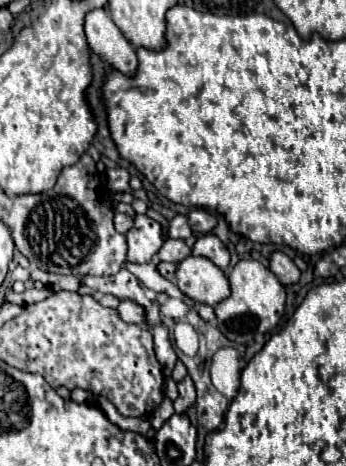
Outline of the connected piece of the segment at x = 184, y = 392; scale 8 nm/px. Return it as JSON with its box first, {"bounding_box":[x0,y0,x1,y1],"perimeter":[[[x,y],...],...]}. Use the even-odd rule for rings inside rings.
{"bounding_box":[173,376,195,412],"perimeter":[[[185,376],[179,384],[179,398],[173,402],[175,406],[175,412],[185,412],[193,402],[195,402],[195,386],[193,386],[193,380],[189,376]]]}

